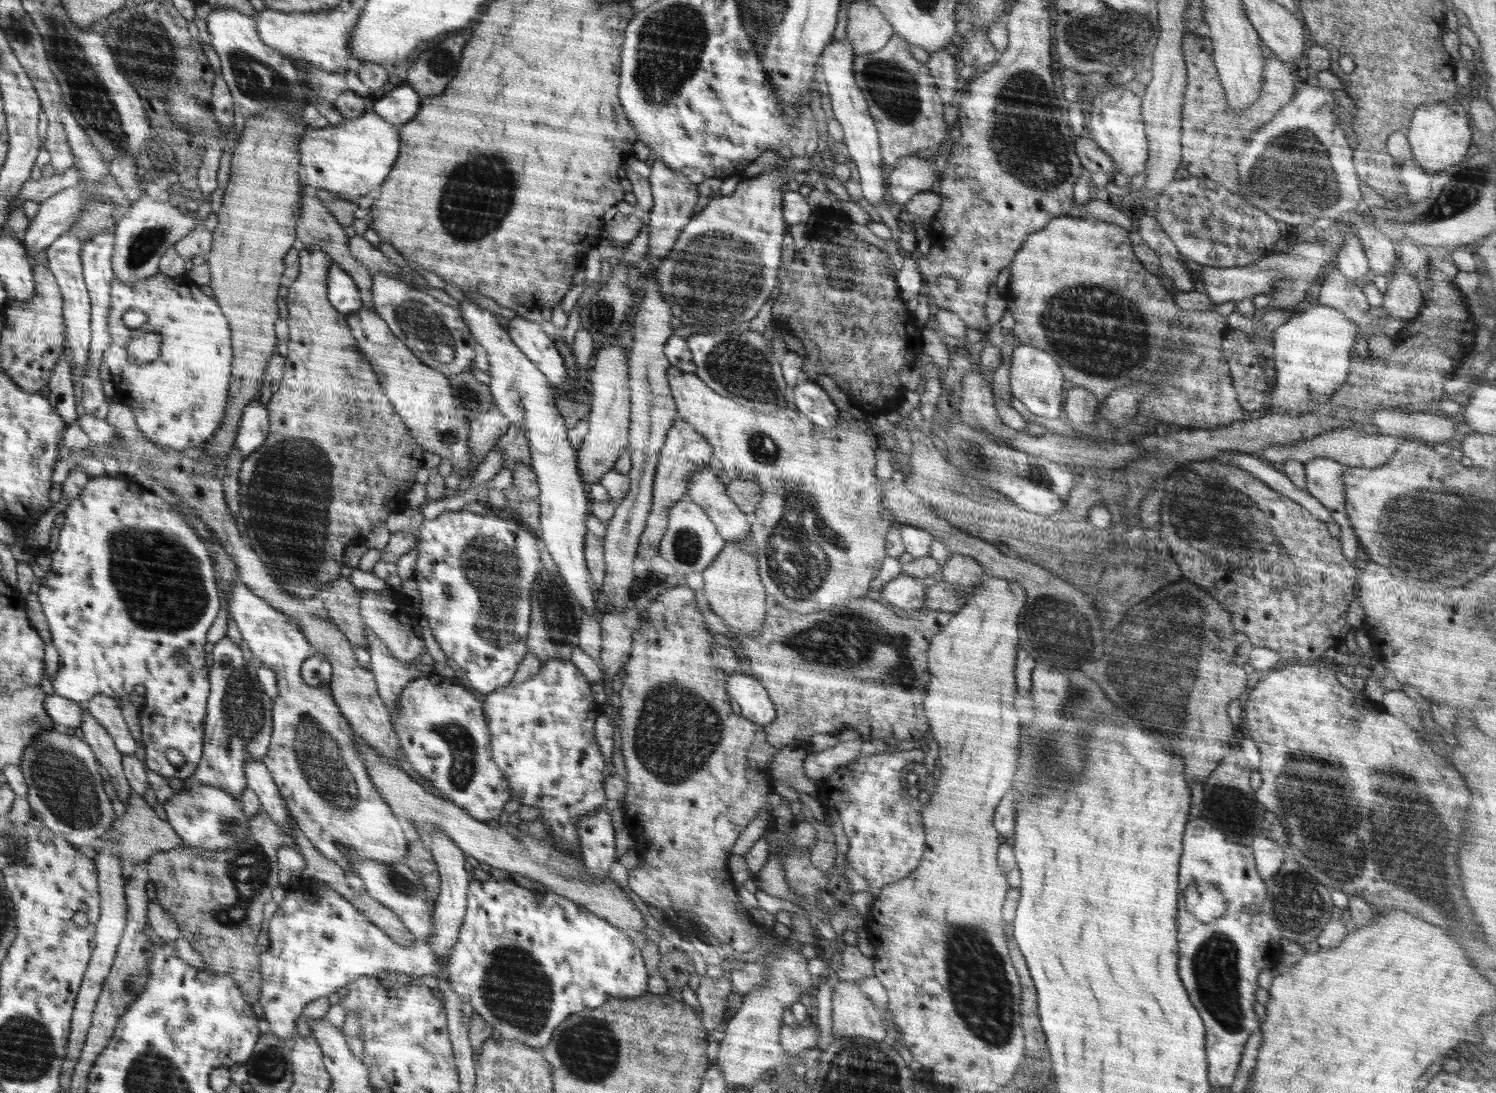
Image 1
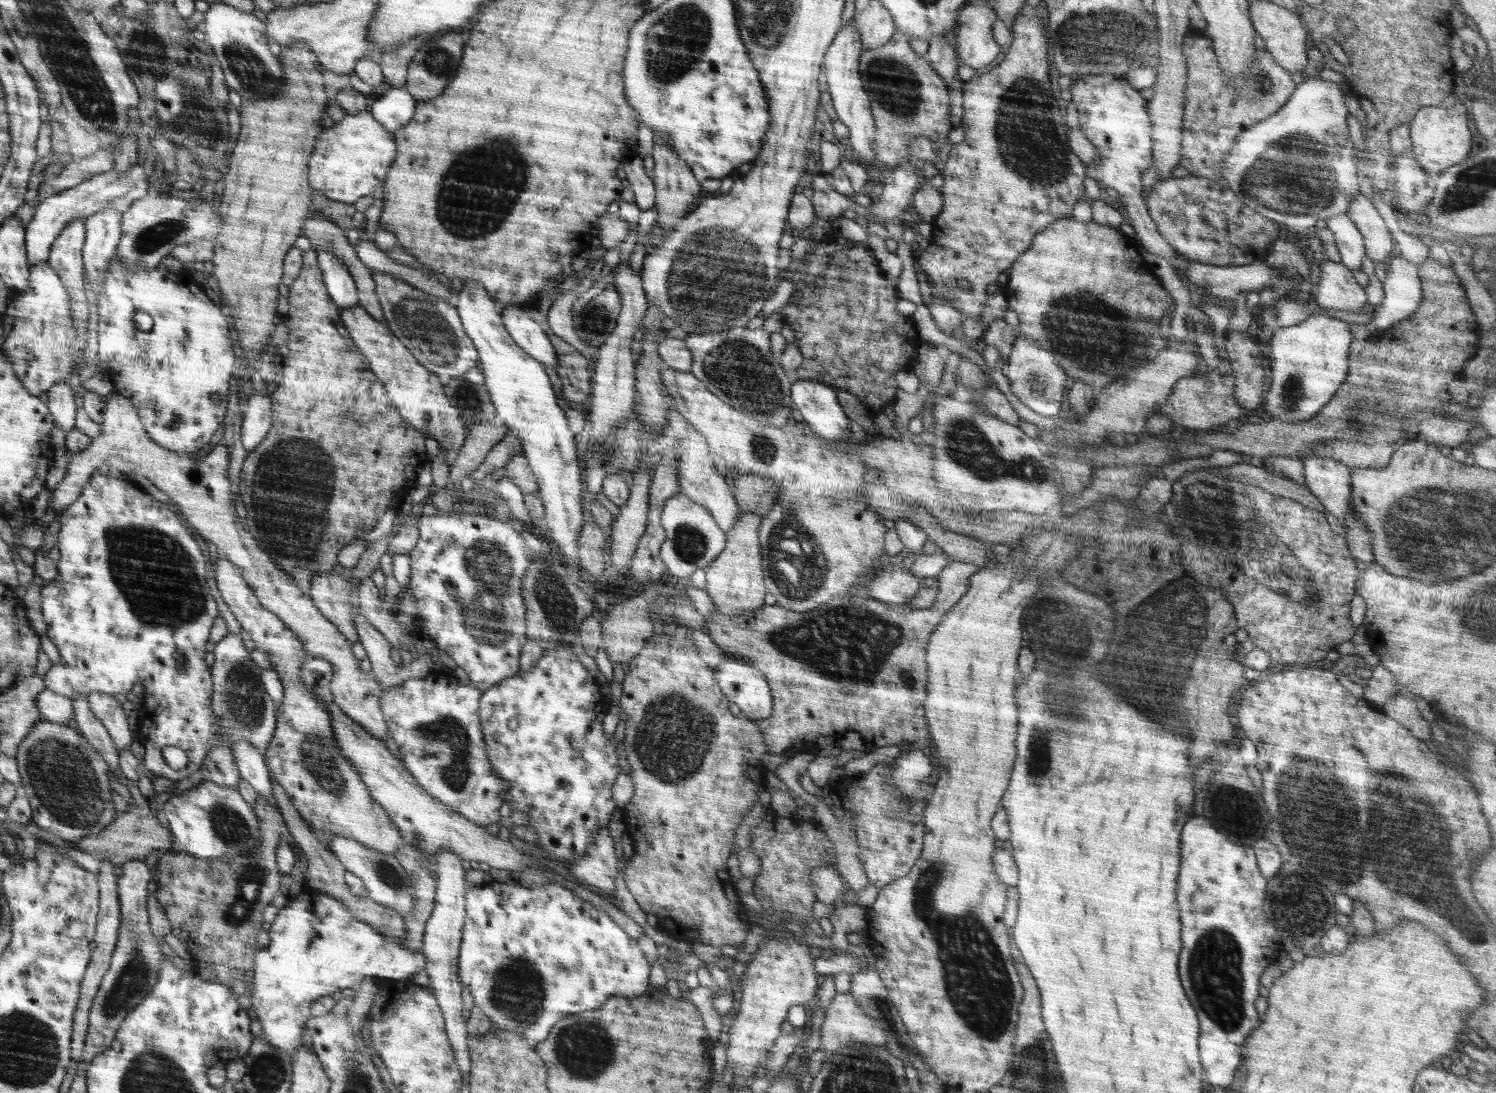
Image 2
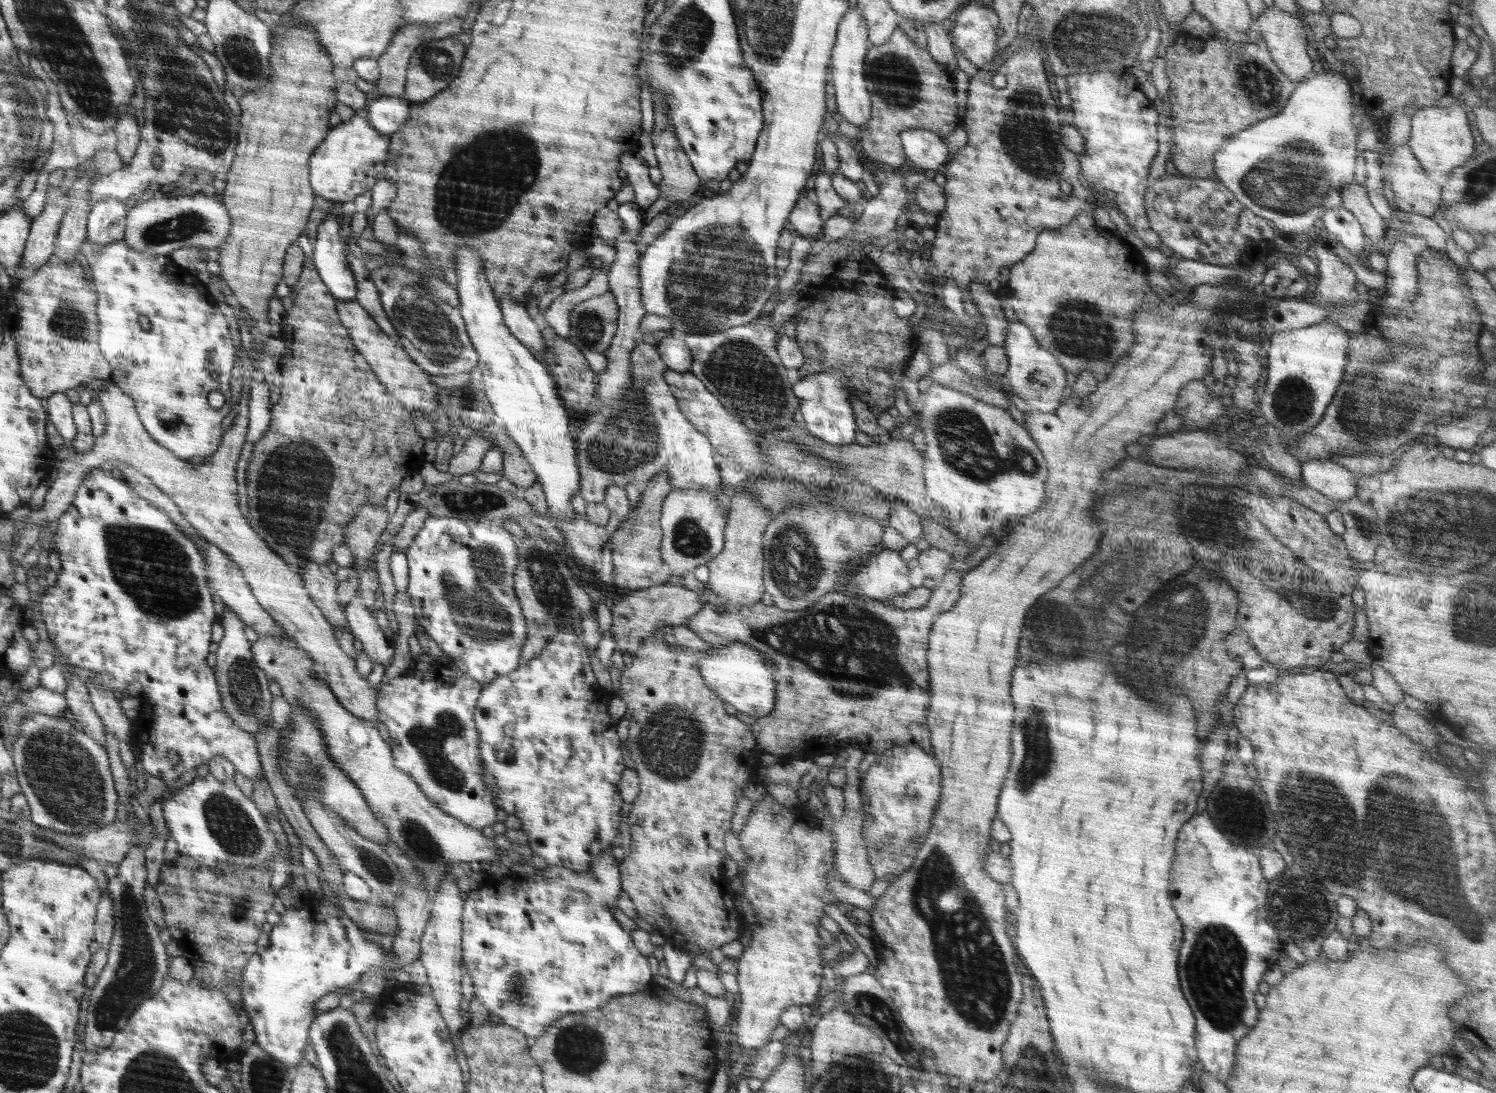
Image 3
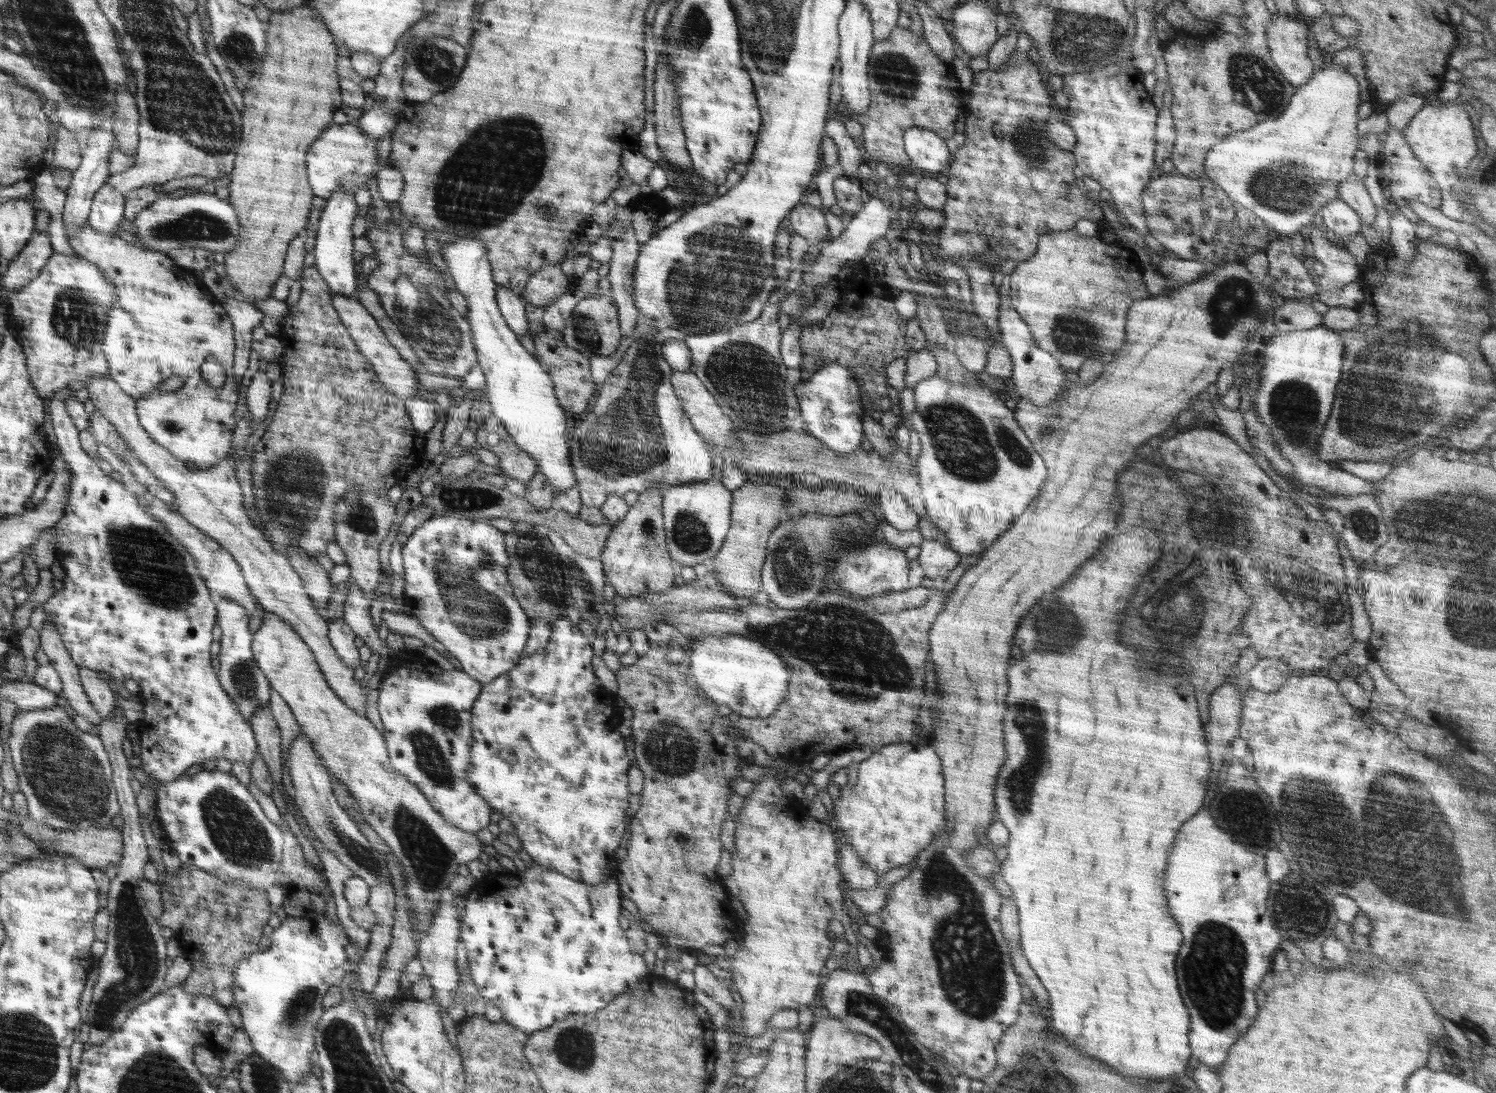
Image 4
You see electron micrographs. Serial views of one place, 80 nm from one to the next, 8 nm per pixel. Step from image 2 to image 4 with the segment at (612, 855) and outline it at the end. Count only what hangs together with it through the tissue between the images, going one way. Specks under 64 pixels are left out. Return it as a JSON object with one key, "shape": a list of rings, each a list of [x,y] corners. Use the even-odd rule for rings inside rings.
{"shape":[[[533,864],[524,872],[512,873],[510,884],[504,886],[504,890],[510,890],[510,900],[502,898],[502,886],[498,886],[498,884],[496,886],[484,886],[484,888],[476,886],[466,894],[464,913],[462,913],[463,917],[460,922],[460,940],[467,950],[470,975],[477,991],[485,998],[486,1002],[500,1008],[504,1022],[513,1024],[513,1026],[516,1025],[516,1028],[522,1029],[527,1034],[543,1031],[554,1023],[566,1019],[568,1014],[580,1014],[580,1012],[588,1014],[588,1012],[602,1010],[620,992],[628,992],[628,990],[638,988],[644,979],[650,977],[650,970],[647,969],[646,961],[642,955],[630,950],[628,940],[626,940],[626,936],[618,924],[622,895],[618,890],[618,883],[616,874],[609,874],[600,884],[588,885],[582,880],[572,880],[570,876],[556,872],[556,870],[550,870],[542,864]]]}

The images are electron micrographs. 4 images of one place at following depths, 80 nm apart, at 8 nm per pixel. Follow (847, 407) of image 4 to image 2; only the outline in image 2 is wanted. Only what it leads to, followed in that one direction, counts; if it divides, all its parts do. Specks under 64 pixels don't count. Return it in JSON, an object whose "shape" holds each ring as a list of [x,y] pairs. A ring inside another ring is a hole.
{"shape":[[[797,379],[791,386],[791,397],[793,406],[800,410],[800,414],[810,429],[818,435],[818,437],[827,438],[828,440],[839,440],[845,438],[846,429],[849,429],[849,418],[842,410],[835,387],[824,382],[816,382],[810,379]]]}

